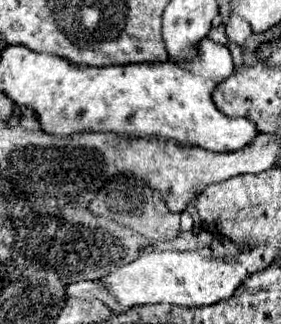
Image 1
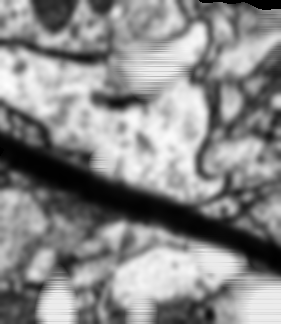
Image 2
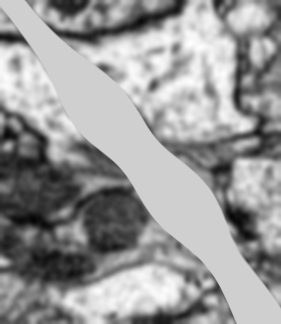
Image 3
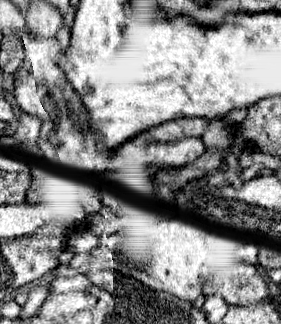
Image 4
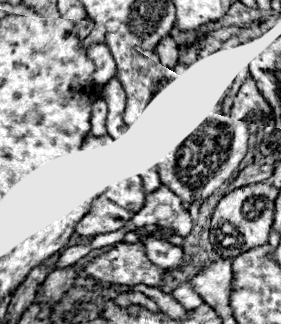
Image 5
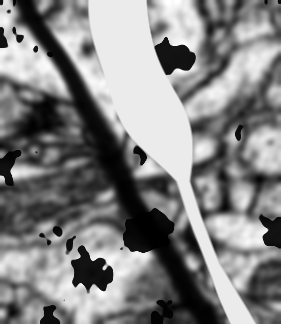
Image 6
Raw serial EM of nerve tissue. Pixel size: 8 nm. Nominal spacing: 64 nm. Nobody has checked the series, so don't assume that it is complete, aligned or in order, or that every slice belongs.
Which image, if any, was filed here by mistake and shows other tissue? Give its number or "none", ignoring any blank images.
5

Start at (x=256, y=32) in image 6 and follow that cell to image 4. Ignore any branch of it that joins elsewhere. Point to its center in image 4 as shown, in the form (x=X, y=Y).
(x=40, y=14)

